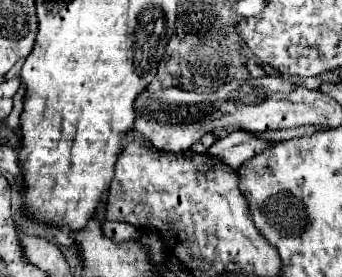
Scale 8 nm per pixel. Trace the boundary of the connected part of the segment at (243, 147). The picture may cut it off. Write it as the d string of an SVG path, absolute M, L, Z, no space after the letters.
M243 129L229 133L227 137L215 141L209 149L207 155L223 161L231 169L239 169L245 161L249 161L253 155L257 155L263 149L267 149L267 141L257 139L253 133L247 133Z

